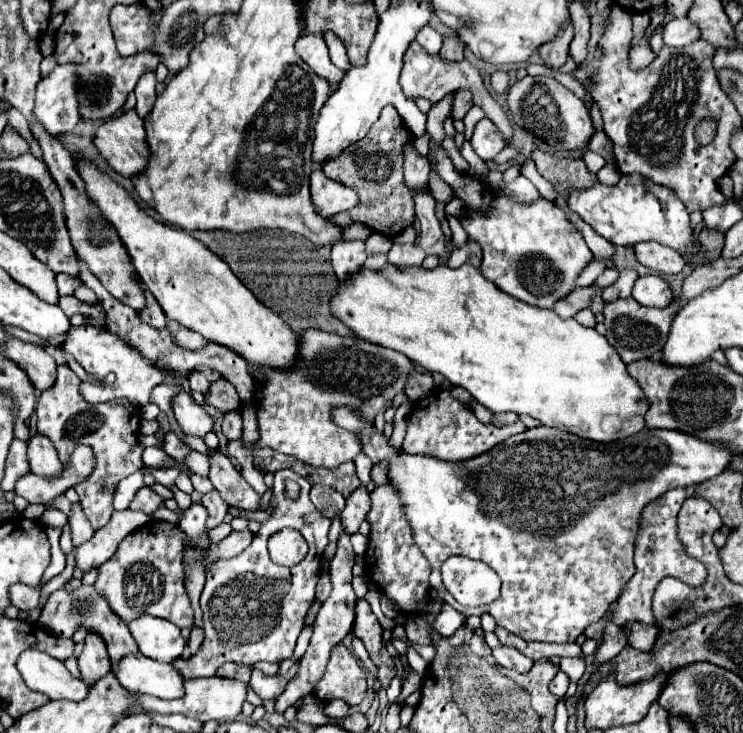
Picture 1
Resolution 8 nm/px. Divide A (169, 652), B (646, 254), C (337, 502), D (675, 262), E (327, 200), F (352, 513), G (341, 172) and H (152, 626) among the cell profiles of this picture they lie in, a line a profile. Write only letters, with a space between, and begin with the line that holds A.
A H
B D
C
E
F
G

